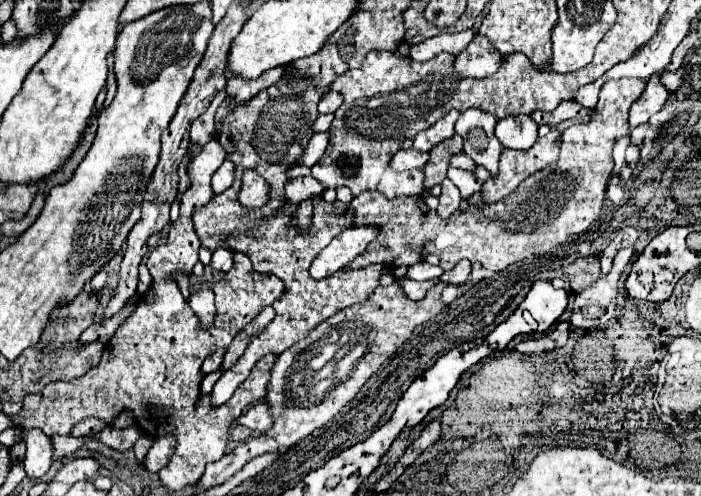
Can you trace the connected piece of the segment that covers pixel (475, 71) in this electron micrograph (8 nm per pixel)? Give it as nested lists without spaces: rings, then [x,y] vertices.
[[[474,37],[468,47],[456,55],[456,71],[464,77],[488,77],[498,71],[500,53],[484,37]]]

